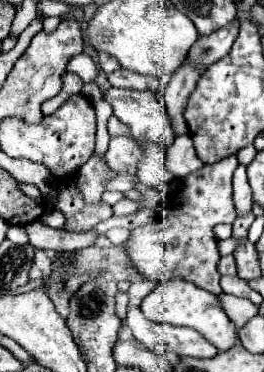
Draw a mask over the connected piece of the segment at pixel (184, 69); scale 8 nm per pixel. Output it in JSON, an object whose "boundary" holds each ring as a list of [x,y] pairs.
{"boundary":[[[181,65],[169,85],[163,89],[163,101],[167,105],[167,111],[169,111],[169,117],[171,117],[171,125],[173,125],[173,131],[175,131],[175,137],[179,135],[185,135],[187,133],[187,123],[183,119],[183,111],[187,107],[187,99],[191,97],[191,91],[195,89],[197,85],[197,79],[199,79],[199,73],[195,67],[191,65]]]}

